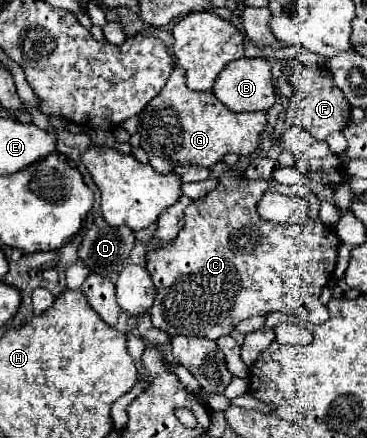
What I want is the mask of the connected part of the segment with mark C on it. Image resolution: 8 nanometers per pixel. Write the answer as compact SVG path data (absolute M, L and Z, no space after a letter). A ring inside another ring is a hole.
M227 170L219 176L215 190L187 206L185 226L179 230L177 238L157 250L147 252L147 272L157 290L151 306L151 320L169 336L183 334L209 340L231 334L241 320L255 314L265 316L269 312L285 312L303 322L321 324L329 318L329 314L327 306L319 302L319 294L333 276L339 244L341 240L335 230L325 226L319 218L319 198L311 192L305 194L305 186L285 186L275 180L249 180L237 170ZM269 190L305 198L311 208L309 222L303 226L281 226L261 218L257 212L257 202Z

